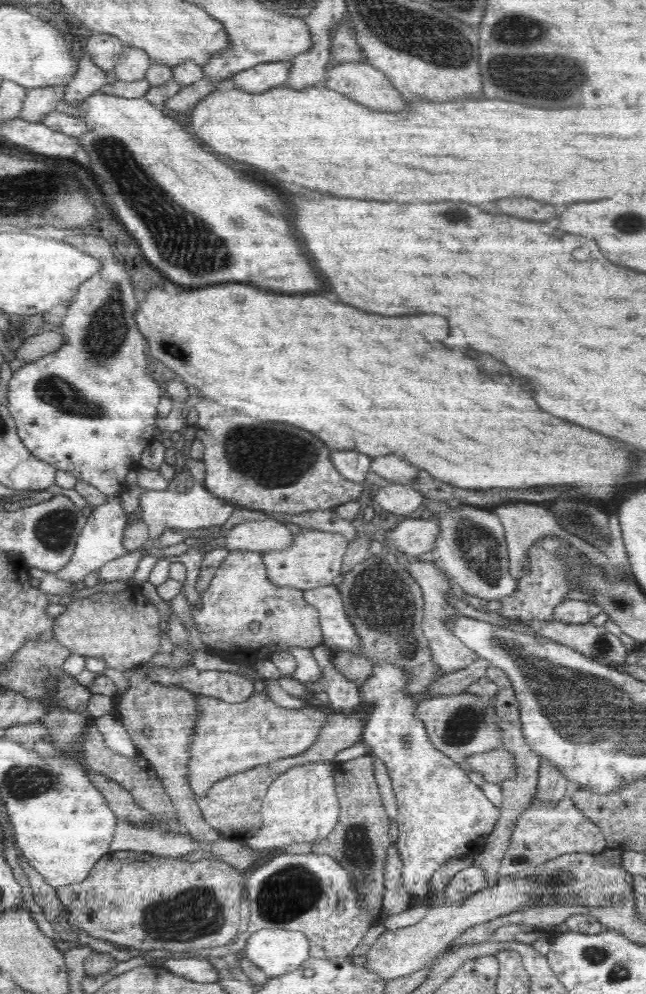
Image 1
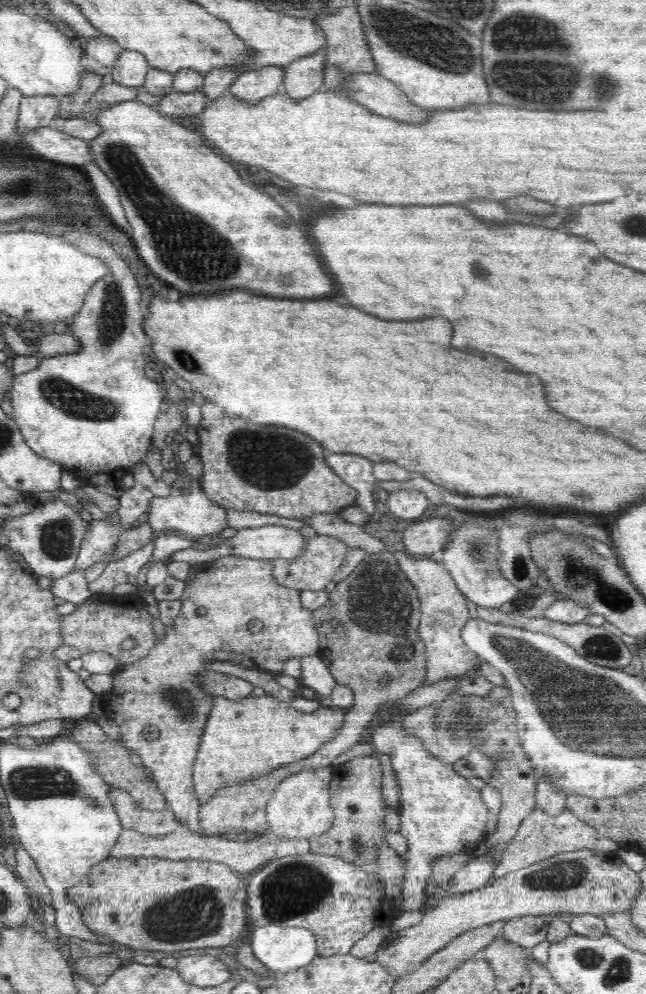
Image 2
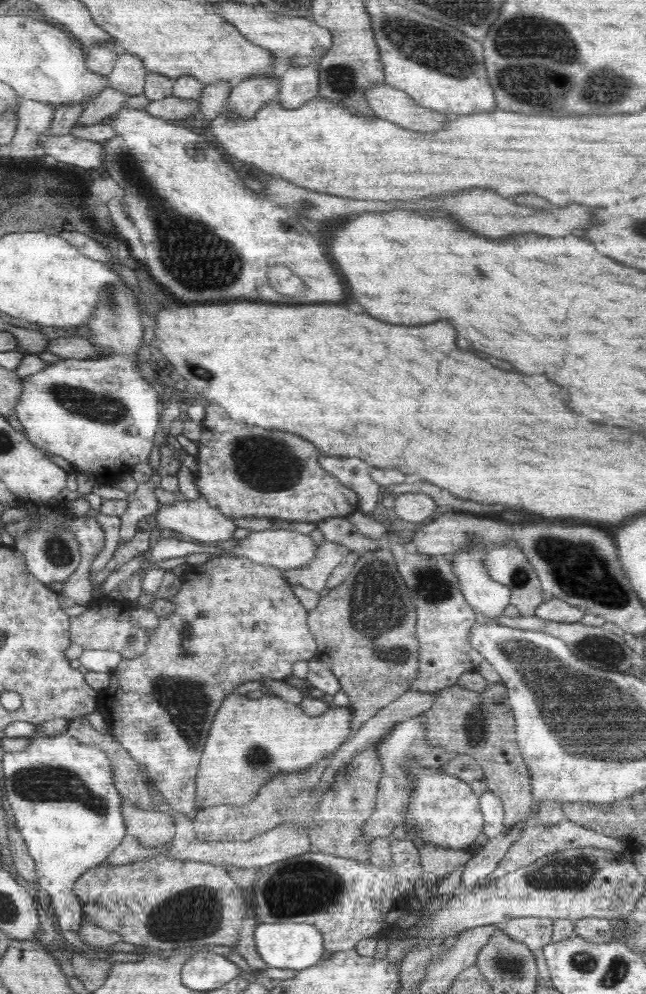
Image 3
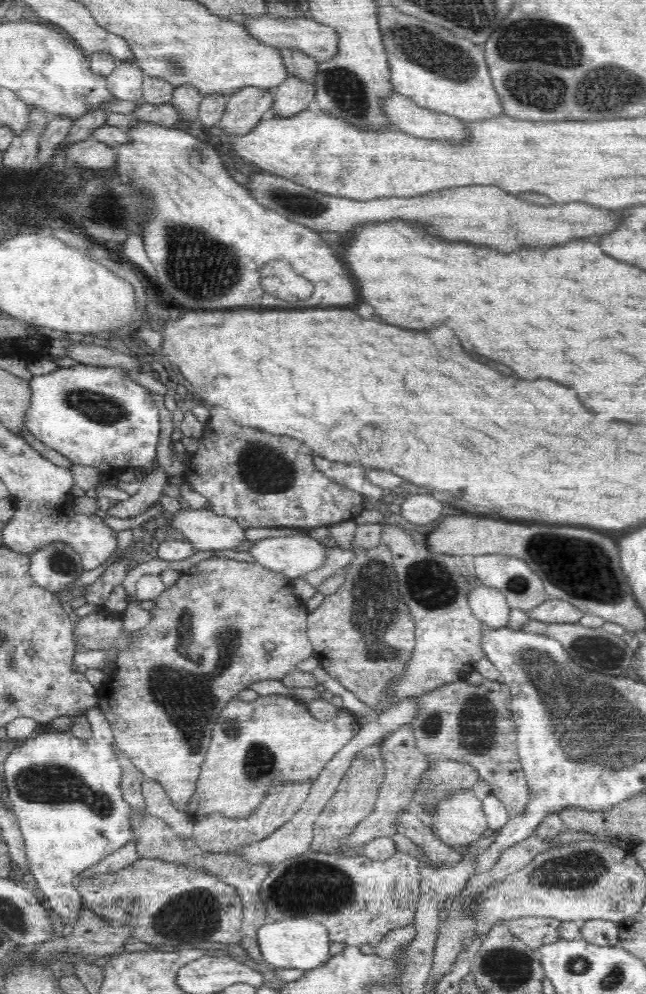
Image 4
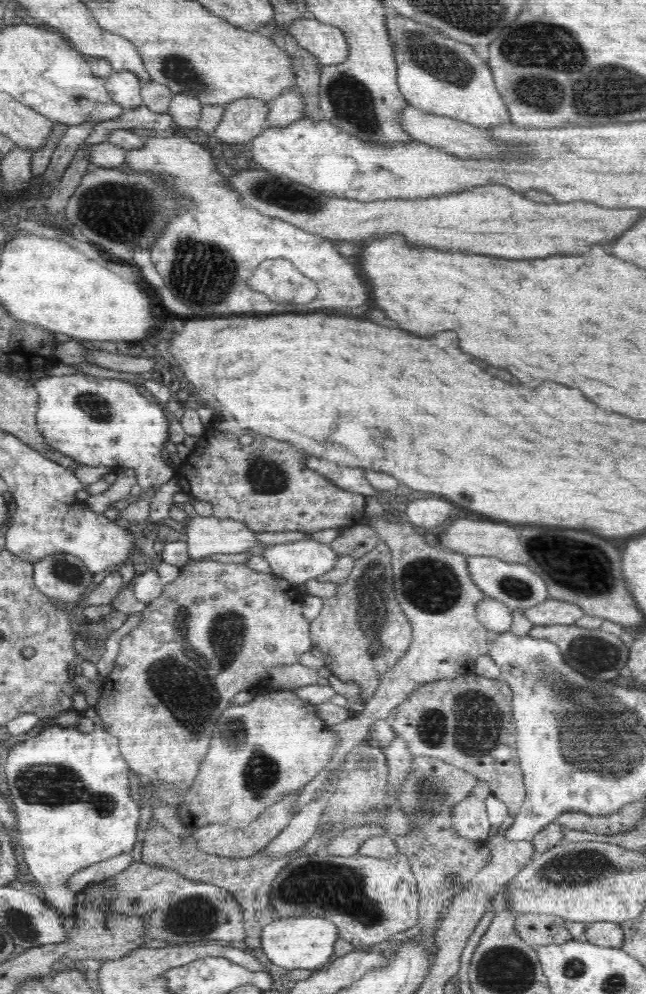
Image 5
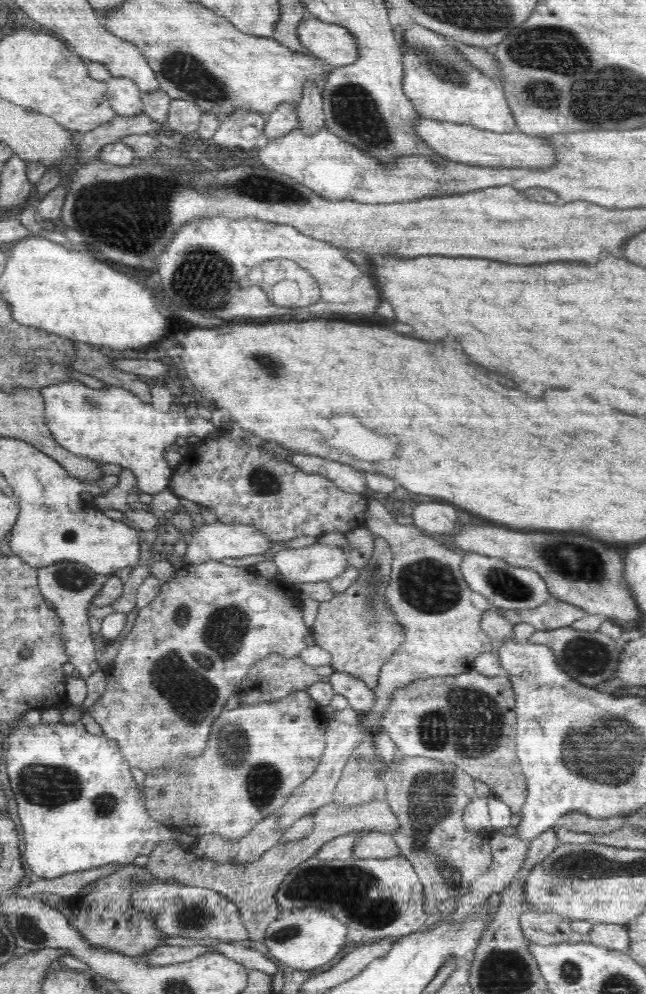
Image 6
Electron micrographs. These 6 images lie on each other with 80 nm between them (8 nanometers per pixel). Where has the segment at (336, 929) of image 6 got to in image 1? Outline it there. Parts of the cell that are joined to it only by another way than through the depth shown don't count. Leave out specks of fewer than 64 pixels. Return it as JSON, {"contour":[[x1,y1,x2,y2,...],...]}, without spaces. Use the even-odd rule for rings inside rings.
{"contour":[[283,927,264,928,247,939,241,955,261,968,270,978,297,969,309,956,305,934]]}

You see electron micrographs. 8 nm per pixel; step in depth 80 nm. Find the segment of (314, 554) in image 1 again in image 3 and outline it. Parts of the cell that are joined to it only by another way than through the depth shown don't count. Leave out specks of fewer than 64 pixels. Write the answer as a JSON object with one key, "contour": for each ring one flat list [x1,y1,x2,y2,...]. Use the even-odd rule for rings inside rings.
{"contour":[[325,541,317,546,316,556,306,565,297,569,281,570,283,579,292,587,296,585,316,592,326,588,334,569,343,564,351,551,343,545]]}

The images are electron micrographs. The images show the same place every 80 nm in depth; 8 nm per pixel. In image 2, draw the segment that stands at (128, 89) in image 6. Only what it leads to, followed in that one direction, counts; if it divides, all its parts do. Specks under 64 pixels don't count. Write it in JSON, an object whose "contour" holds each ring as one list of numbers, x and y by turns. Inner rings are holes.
{"contour":[[123,50,112,69,114,83,126,87,139,87,145,83,150,65,142,53,135,50]]}

